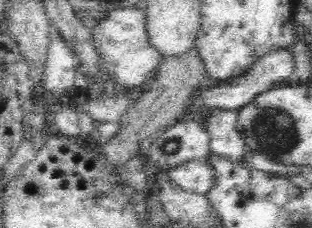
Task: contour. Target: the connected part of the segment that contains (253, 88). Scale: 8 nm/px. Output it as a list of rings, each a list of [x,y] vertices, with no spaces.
[[[282,49],[269,52],[260,58],[258,62],[255,62],[246,74],[239,77],[232,77],[230,80],[226,79],[226,82],[220,86],[216,85],[208,90],[201,89],[196,93],[192,98],[192,106],[190,106],[190,108],[192,108],[190,112],[192,113],[186,115],[184,120],[191,119],[192,114],[196,114],[196,112],[206,112],[206,110],[209,110],[209,112],[221,110],[237,111],[239,108],[252,102],[258,94],[262,94],[271,88],[281,86],[281,82],[292,75],[294,65],[293,52],[290,51],[290,49],[287,51],[286,49]]]

